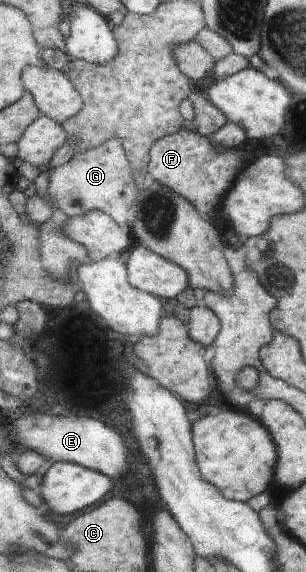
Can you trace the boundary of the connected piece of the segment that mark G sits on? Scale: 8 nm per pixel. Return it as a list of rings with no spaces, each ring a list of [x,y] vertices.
[[[116,137],[94,149],[75,152],[67,163],[48,170],[48,198],[66,217],[82,217],[88,212],[102,211],[124,228],[128,209],[136,197],[136,187],[127,152]]]

